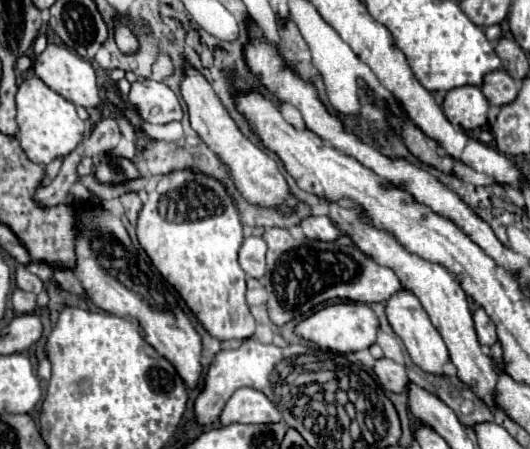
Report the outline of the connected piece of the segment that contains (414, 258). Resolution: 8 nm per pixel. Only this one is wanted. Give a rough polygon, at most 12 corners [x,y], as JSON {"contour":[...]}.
{"contour":[[328,201],[346,237],[420,299],[466,385],[494,405],[496,363],[458,279],[362,209]]}

